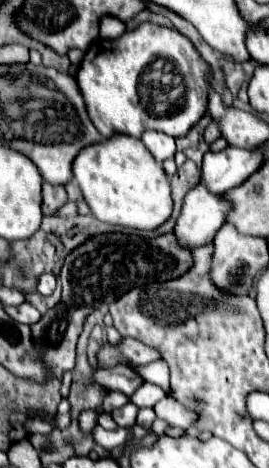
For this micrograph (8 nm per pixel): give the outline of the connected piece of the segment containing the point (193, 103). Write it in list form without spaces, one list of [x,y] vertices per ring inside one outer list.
[[[142,23],[118,39],[96,39],[78,65],[76,83],[90,119],[104,139],[116,133],[140,139],[148,129],[182,137],[206,113],[210,71],[182,33]]]

